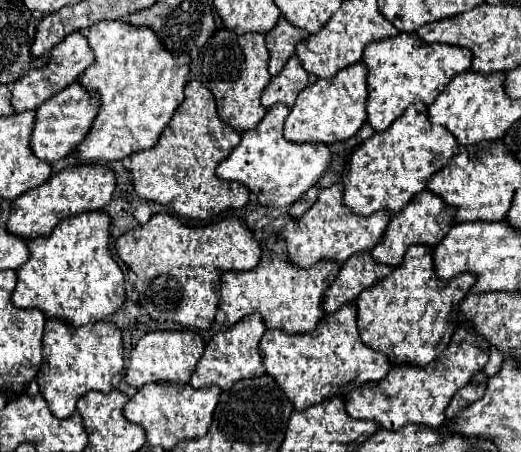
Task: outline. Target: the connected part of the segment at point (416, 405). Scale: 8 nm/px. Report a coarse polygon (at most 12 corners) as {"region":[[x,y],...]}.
{"region":[[459,328],[429,366],[393,366],[345,396],[351,418],[437,430],[489,352]]}

